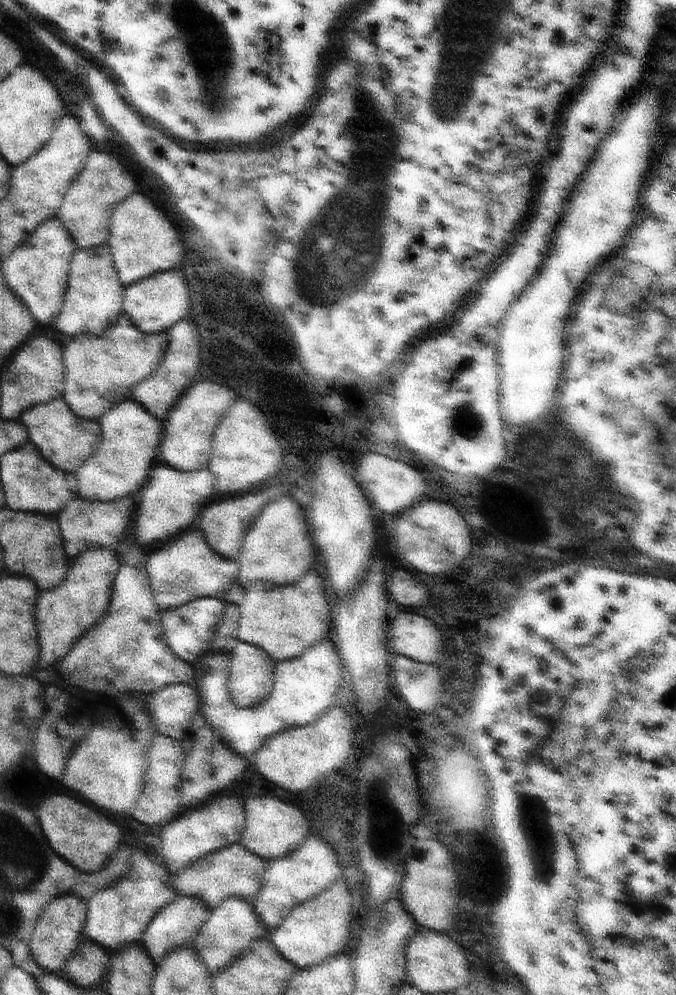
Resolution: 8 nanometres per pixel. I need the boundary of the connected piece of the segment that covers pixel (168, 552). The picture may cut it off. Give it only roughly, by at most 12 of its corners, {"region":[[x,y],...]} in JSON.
{"region":[[200,530],[148,551],[161,612],[194,598],[223,600],[239,561]]}

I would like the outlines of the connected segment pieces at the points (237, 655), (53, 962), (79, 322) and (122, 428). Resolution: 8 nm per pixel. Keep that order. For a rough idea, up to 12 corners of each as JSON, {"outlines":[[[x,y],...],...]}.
{"outlines":[[[231,642],[228,692],[240,708],[272,692],[275,660]],[[88,903],[48,904],[28,942],[42,970],[65,975],[87,936]],[[109,245],[72,259],[64,334],[104,336],[119,322],[122,284]],[[134,398],[100,419],[80,497],[138,496],[163,458],[162,421]]]}

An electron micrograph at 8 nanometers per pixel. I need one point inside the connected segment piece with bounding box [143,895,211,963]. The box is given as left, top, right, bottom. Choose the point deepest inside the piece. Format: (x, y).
(176, 925)

